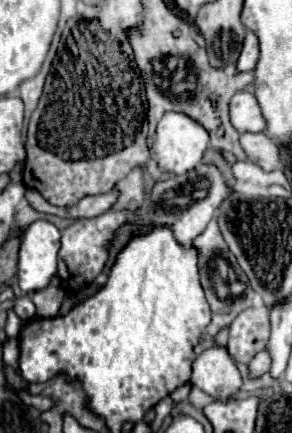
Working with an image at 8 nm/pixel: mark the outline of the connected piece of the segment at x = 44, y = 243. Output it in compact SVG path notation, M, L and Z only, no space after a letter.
M35 220L23 232L19 248L19 286L31 294L45 288L57 274L57 252L61 232L47 220Z

